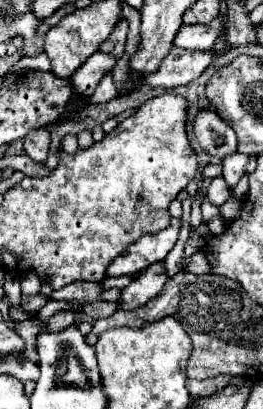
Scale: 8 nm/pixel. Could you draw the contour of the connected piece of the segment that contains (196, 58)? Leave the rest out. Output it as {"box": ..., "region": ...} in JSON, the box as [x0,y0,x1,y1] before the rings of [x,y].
{"box":[146,47,212,87],"region":[[[172,47],[166,59],[162,59],[158,71],[146,75],[146,83],[152,87],[180,87],[198,79],[212,63],[210,51],[190,51]]]}

